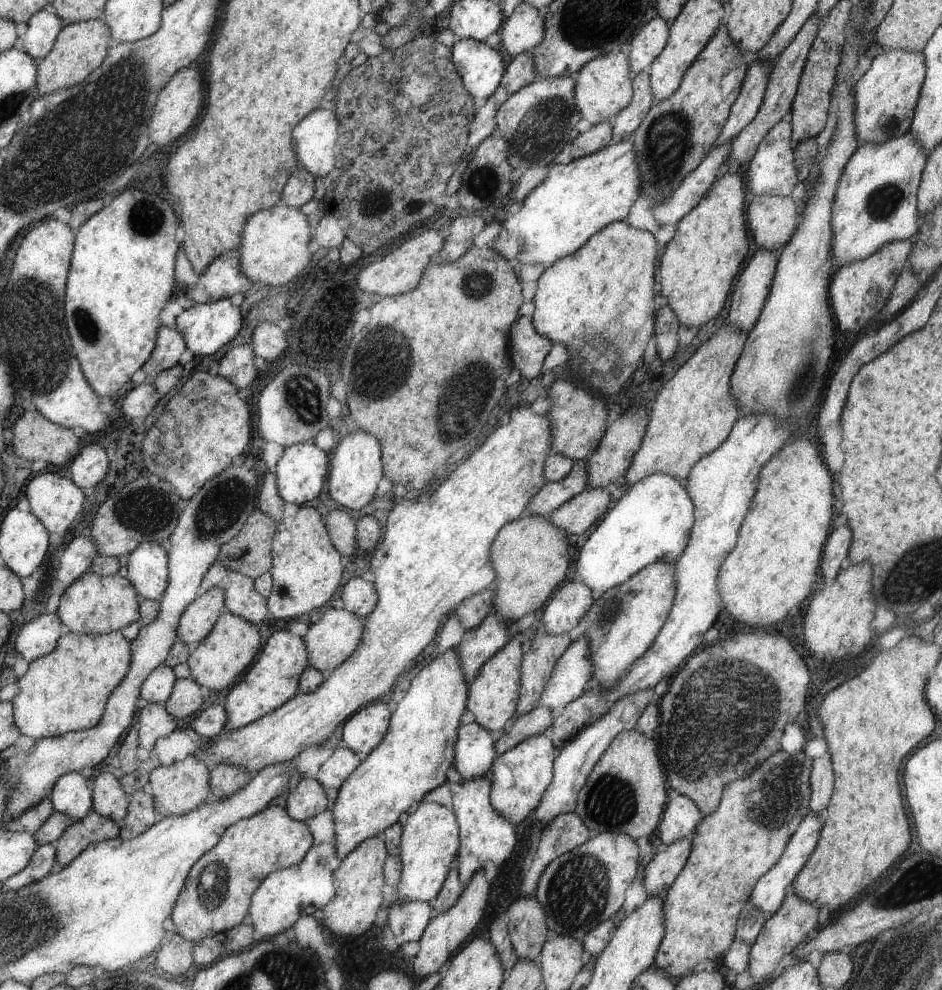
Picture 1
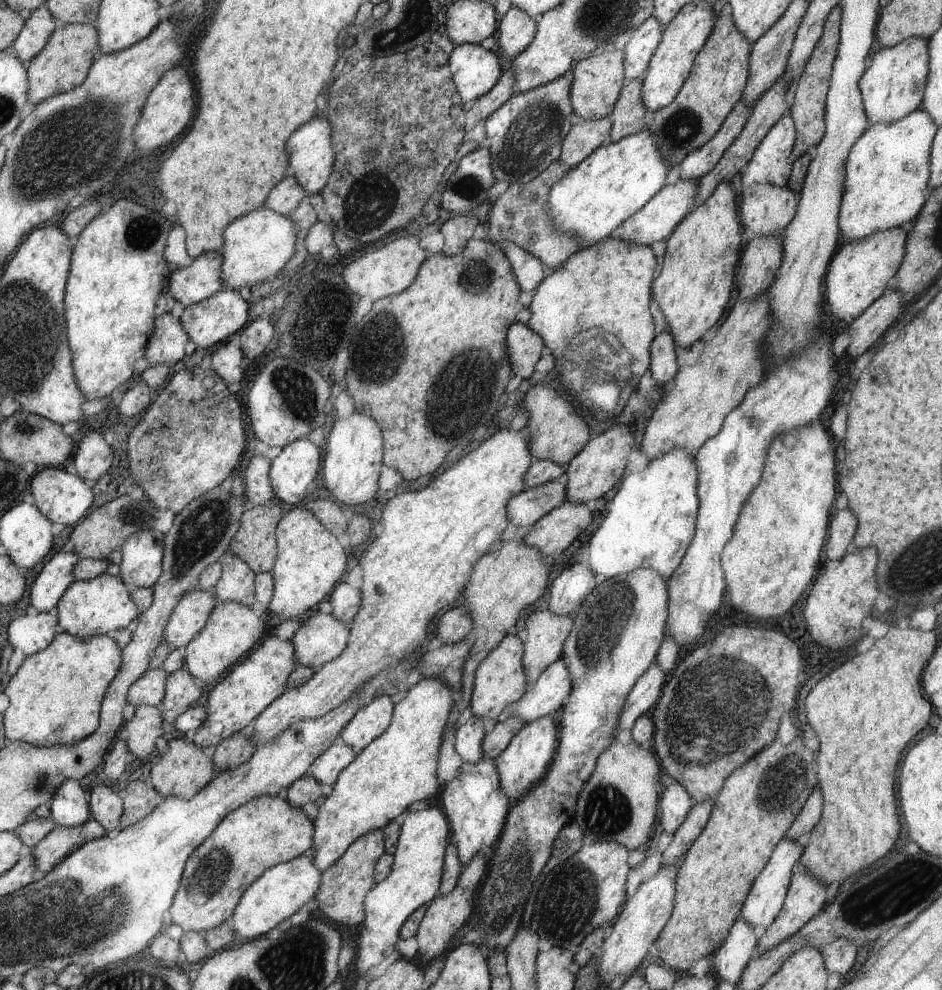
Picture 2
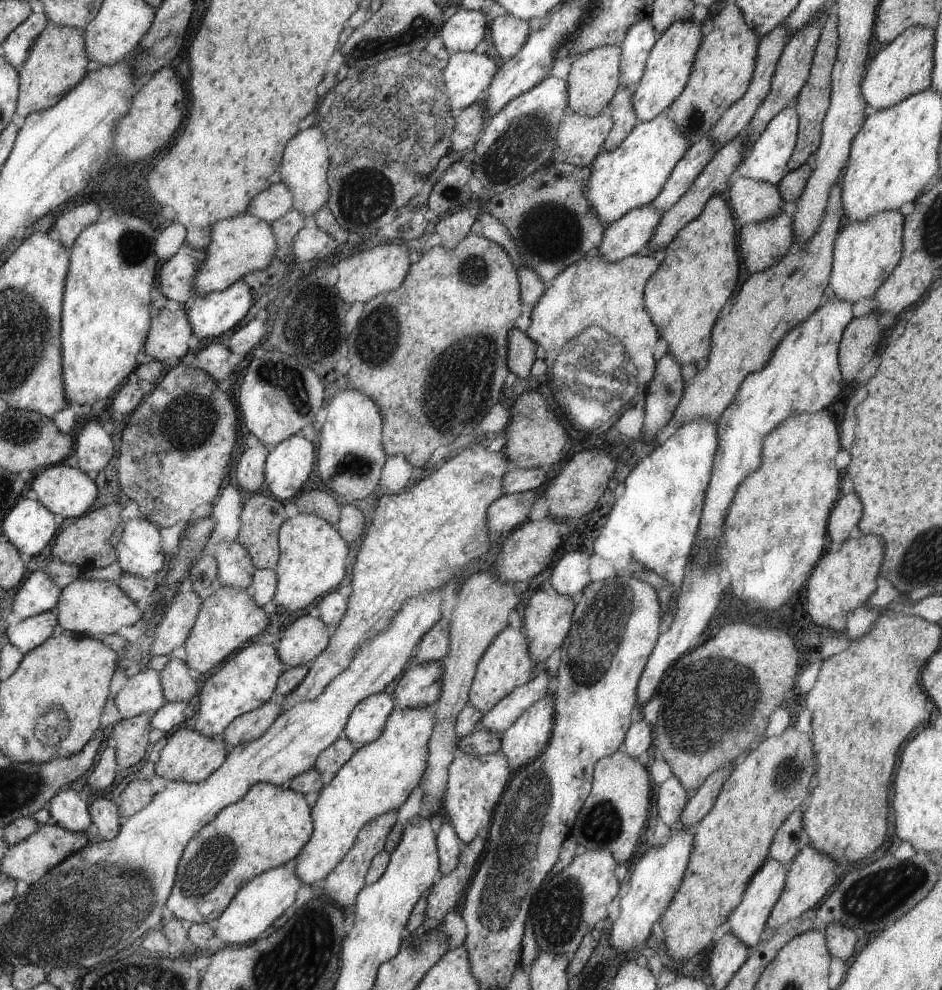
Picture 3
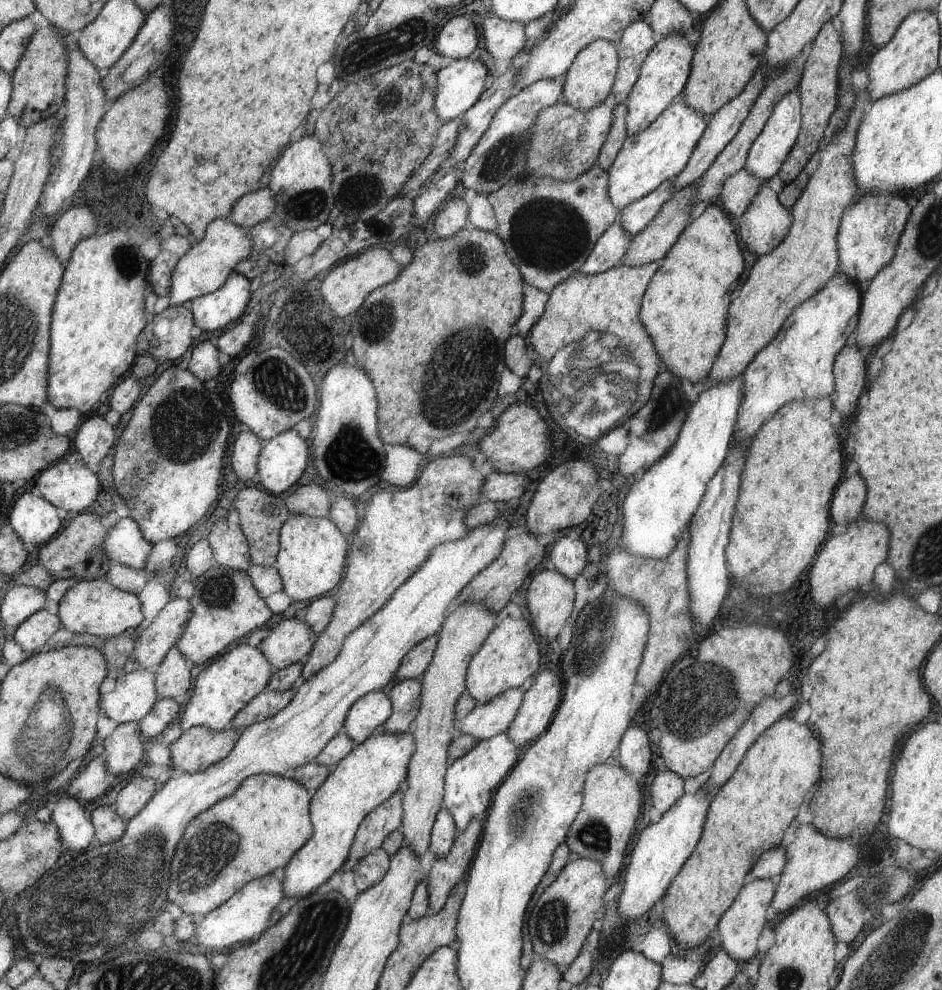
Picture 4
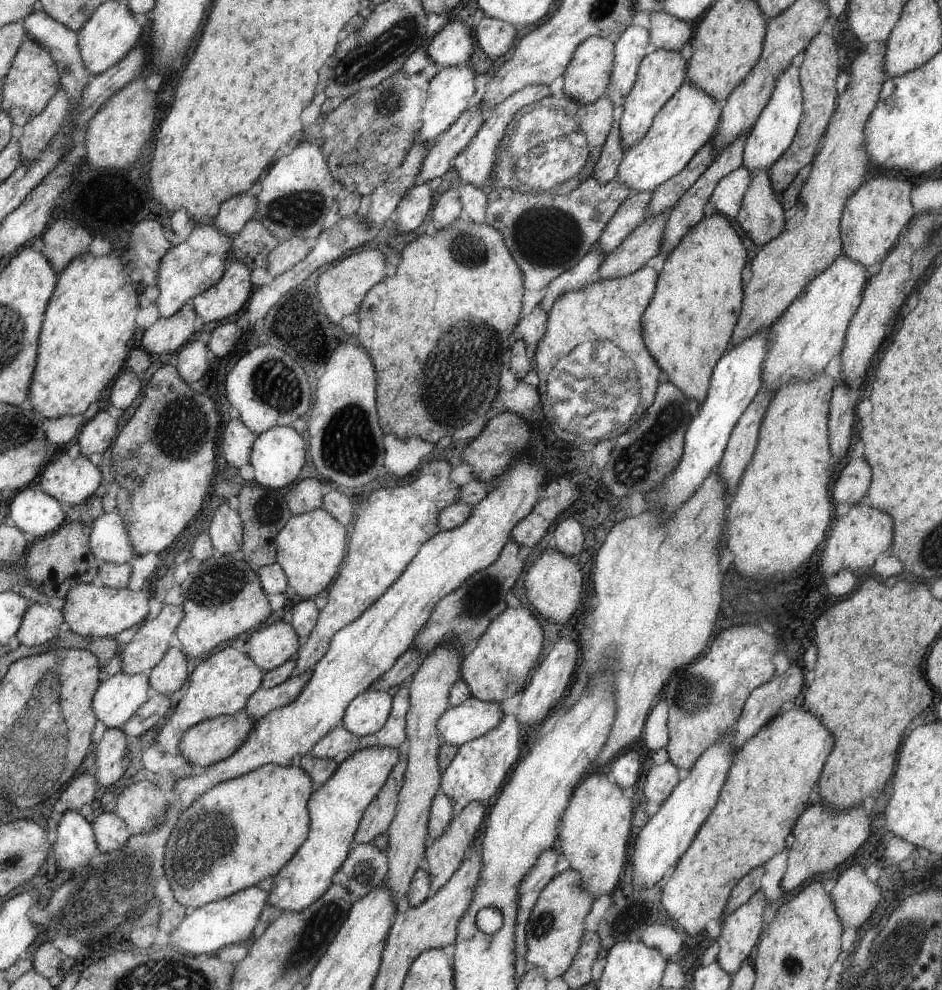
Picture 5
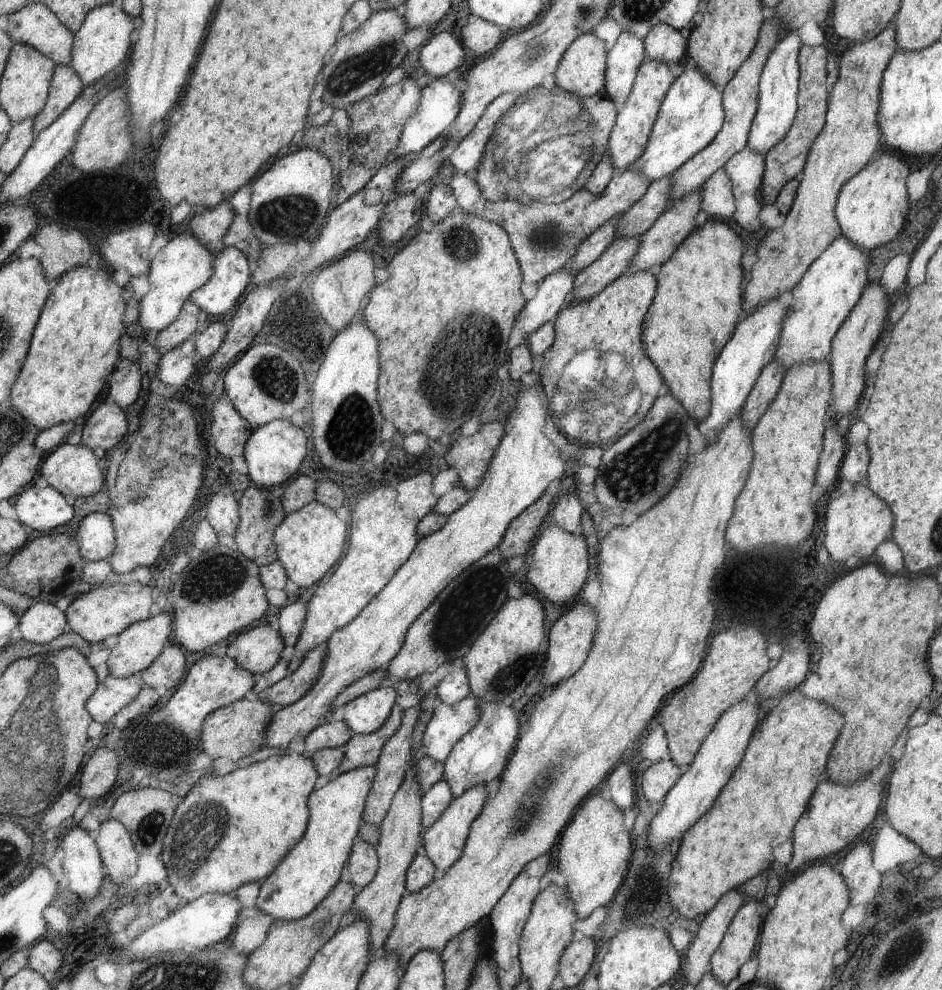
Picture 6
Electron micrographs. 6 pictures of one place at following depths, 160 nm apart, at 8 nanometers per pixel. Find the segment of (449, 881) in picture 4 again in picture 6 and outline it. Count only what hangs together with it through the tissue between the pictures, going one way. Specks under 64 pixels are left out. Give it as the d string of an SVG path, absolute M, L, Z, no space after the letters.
M480 784L470 788L462 796L453 798L450 806L444 810L444 814L424 833L424 838L422 838L425 842L424 852L432 860L437 876L449 871L461 859L465 844L468 842L469 833L472 831L472 825L477 821L478 814L483 812L484 806L486 806L486 786Z

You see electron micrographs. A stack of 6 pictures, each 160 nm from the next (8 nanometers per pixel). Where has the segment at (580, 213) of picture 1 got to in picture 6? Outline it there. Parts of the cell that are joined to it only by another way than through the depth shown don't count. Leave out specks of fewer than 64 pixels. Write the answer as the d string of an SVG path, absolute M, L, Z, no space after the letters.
M687 68L668 88L652 128L646 150L633 168L652 181L670 177L686 160L708 147L725 122L722 89L700 68Z

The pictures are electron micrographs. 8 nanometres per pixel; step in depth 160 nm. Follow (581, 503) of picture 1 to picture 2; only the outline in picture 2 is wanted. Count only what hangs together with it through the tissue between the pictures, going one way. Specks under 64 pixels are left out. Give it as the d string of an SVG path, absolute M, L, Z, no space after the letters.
M565 502L530 526L528 534L522 540L530 548L538 548L542 556L546 556L554 550L568 548L590 526L594 516L596 514L592 514L586 504Z

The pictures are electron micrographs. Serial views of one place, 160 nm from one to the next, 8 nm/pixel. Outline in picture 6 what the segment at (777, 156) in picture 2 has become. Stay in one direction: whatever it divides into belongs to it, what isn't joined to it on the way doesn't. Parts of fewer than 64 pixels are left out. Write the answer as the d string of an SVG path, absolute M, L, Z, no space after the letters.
M788 29L787 31L788 34L782 36L782 40L778 40L778 44L770 50L770 56L766 58L766 66L762 68L762 74L760 74L756 116L752 120L746 147L752 148L754 152L760 152L761 156L765 156L770 148L774 148L784 138L784 134L790 130L798 111L800 85L798 54L803 45L798 38L796 29Z

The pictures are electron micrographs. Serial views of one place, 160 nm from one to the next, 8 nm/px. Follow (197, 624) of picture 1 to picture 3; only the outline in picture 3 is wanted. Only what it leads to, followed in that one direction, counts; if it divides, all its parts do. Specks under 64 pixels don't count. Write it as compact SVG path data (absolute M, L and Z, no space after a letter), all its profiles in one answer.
M180 591L173 596L156 625L150 649L153 656L171 654L174 648L184 644L192 634L202 603L204 601L196 591Z

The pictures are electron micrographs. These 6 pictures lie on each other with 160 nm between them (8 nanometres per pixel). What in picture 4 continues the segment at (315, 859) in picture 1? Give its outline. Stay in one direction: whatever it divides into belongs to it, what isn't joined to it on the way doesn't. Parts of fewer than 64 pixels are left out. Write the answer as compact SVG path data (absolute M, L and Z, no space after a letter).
M272 873L246 883L236 895L231 896L222 906L205 914L204 920L197 926L192 941L198 942L210 950L222 950L222 948L230 948L234 944L254 941L269 927L270 916L272 916L274 909L287 896L283 884L284 882L280 882Z

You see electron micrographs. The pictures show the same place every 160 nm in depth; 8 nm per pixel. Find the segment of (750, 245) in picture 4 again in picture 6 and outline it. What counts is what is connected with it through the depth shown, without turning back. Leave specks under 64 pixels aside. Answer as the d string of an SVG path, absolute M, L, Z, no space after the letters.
M745 147L738 150L724 166L724 172L733 186L732 194L735 200L733 219L740 227L751 233L763 226L758 216L764 207L760 192L765 168L764 158L760 152Z

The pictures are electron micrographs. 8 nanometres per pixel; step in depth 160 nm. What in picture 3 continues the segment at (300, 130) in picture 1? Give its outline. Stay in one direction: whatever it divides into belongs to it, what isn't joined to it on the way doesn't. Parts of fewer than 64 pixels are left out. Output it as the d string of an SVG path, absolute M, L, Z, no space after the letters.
M311 125L290 140L290 148L286 148L286 158L282 160L280 171L281 181L292 191L293 208L305 214L307 220L312 221L313 216L322 206L328 203L331 186L328 181L328 140L324 140L324 132L320 126Z

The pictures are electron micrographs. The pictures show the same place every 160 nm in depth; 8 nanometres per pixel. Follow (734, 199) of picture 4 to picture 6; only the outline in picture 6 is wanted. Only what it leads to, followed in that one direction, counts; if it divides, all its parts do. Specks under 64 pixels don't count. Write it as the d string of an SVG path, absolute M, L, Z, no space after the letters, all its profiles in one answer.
M724 167L714 172L700 188L700 208L711 219L716 221L728 221L733 218L735 212L735 200L733 199L733 186L730 178L726 176Z

